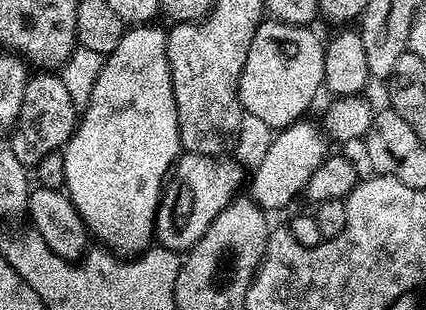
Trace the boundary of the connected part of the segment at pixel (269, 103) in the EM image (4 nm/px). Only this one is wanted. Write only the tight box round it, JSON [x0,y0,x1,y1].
[240,20,324,130]

